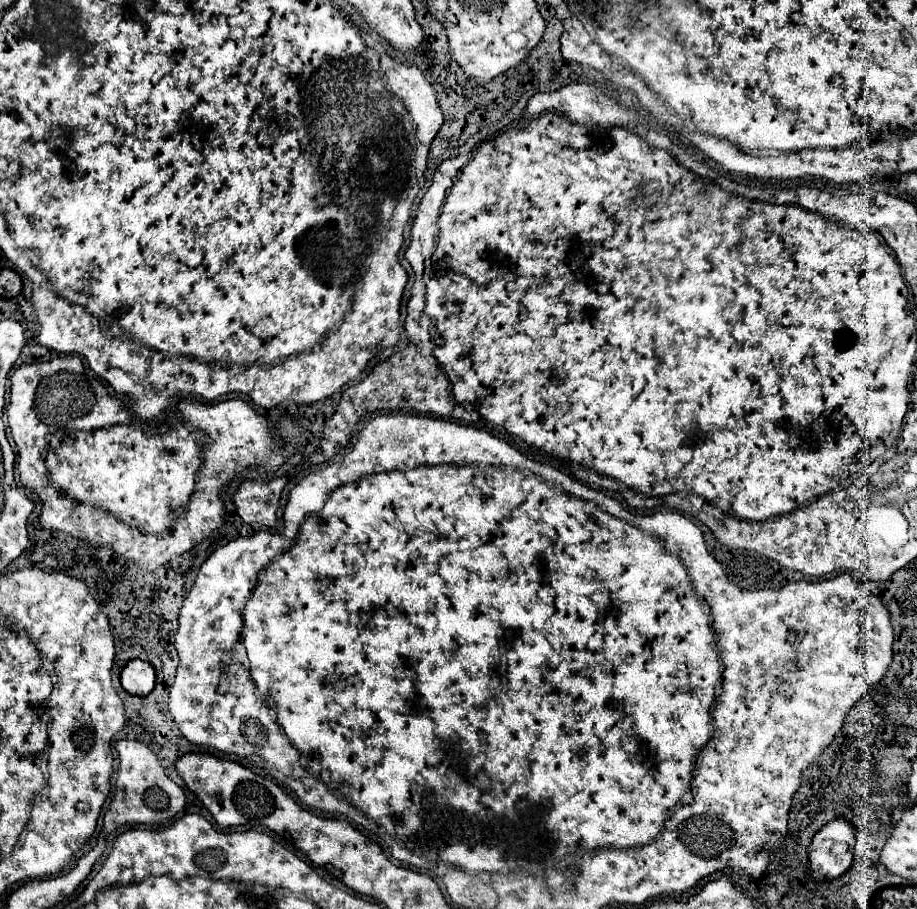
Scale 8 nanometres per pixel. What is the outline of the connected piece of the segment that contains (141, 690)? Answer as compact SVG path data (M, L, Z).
M131 660L121 672L121 686L131 696L147 696L155 686L155 670L145 660Z

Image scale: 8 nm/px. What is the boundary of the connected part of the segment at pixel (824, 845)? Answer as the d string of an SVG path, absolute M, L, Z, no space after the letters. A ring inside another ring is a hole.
M843 820L827 822L813 838L809 846L809 868L817 882L833 880L841 876L853 862L857 844L857 828Z

